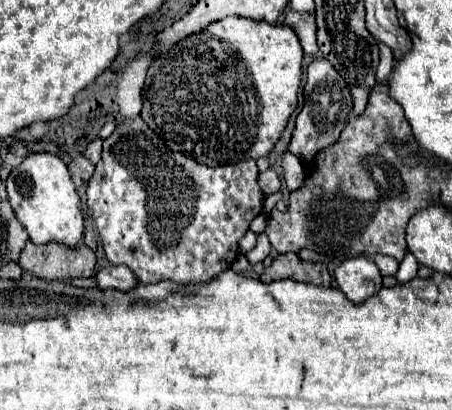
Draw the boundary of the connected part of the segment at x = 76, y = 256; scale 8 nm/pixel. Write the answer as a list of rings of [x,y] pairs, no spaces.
[[[27,242],[19,266],[41,280],[67,282],[71,278],[91,278],[95,274],[95,254],[85,244],[71,250],[63,244],[37,246]]]

